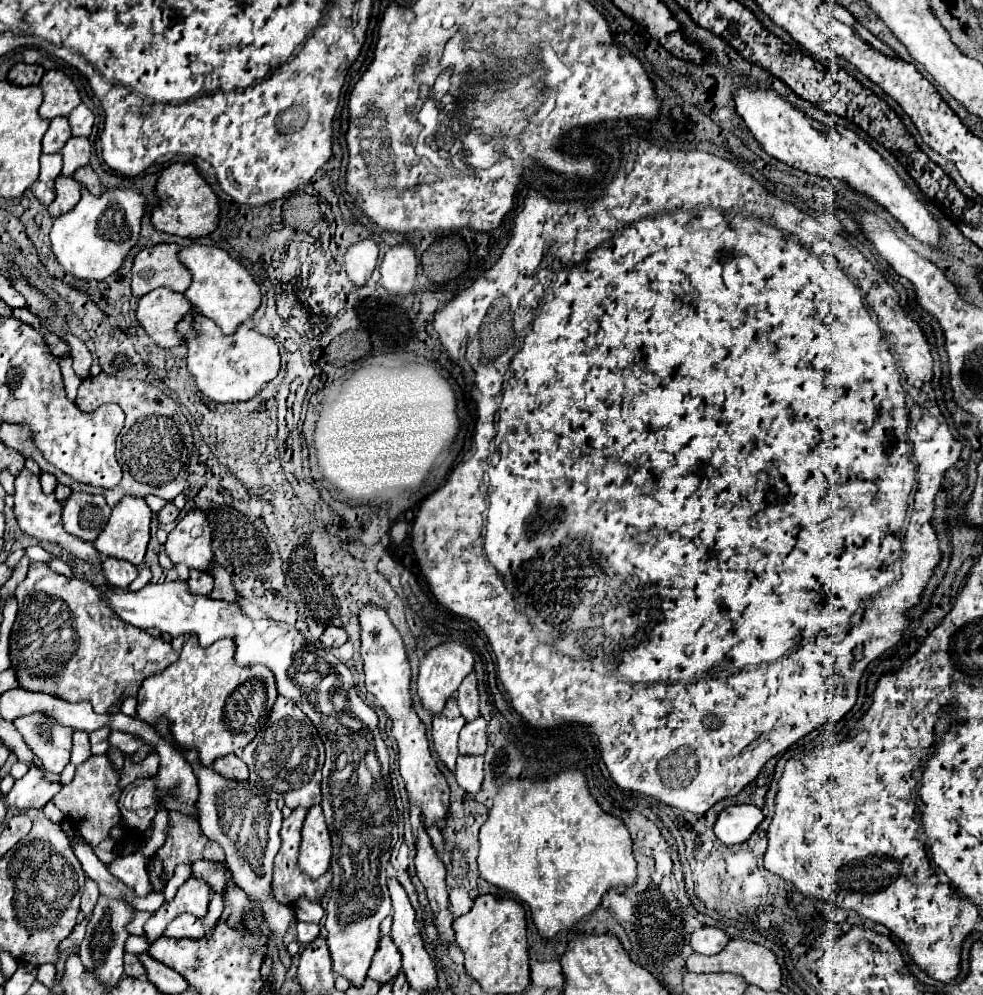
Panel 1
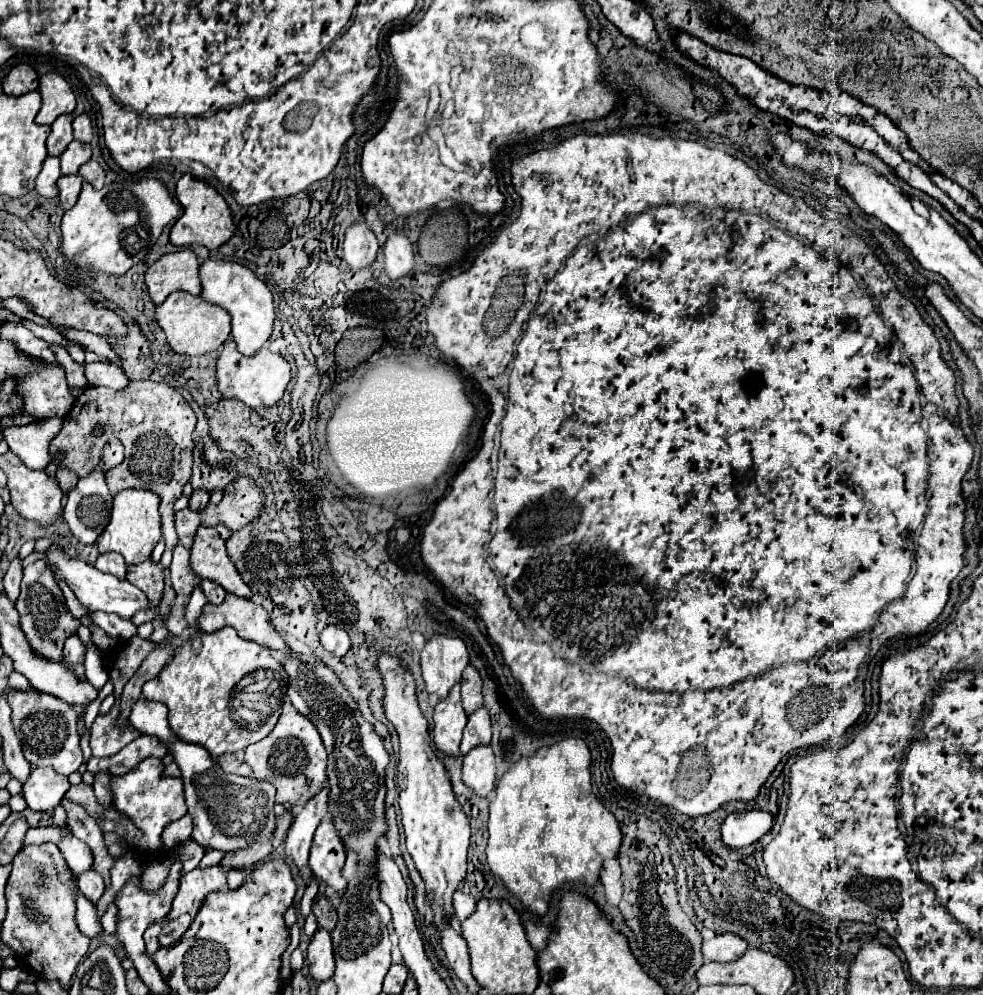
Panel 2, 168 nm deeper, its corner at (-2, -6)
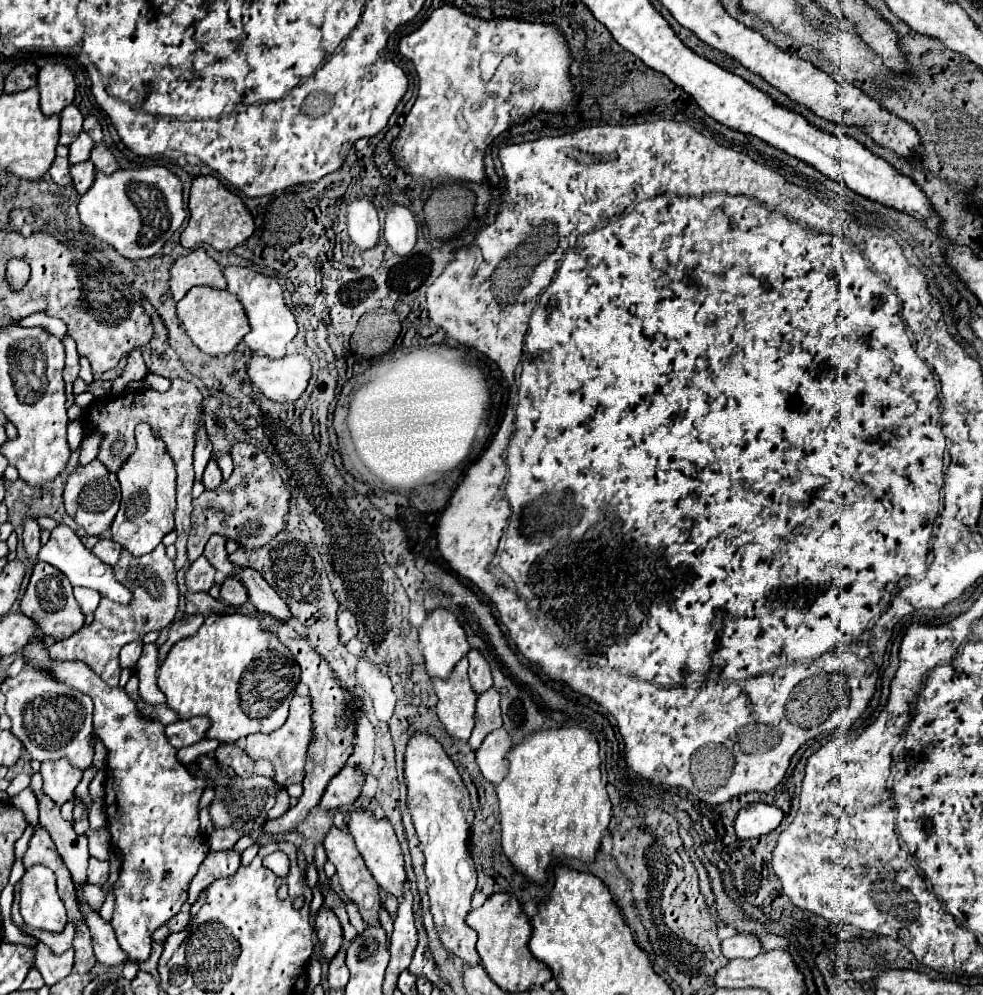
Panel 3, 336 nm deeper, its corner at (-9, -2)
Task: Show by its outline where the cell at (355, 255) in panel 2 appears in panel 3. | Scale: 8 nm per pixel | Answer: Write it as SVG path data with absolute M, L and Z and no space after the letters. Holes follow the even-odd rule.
M356 198L346 208L346 222L350 240L360 250L370 250L378 244L380 238L380 222L378 212L368 198Z

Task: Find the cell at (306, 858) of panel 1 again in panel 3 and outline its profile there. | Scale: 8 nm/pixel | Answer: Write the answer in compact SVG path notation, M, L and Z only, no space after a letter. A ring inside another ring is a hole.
M330 828L328 836L324 838L324 848L326 848L328 860L336 866L336 874L338 874L338 880L340 880L340 886L342 886L342 892L346 894L346 898L358 906L358 912L360 912L360 916L364 918L366 924L380 926L380 918L378 918L380 898L376 902L378 884L376 884L376 880L372 880L372 874L368 872L368 868L366 868L366 864L364 864L364 860L360 856L360 852L356 850L356 844L354 844L352 836L348 832L344 832L344 830Z

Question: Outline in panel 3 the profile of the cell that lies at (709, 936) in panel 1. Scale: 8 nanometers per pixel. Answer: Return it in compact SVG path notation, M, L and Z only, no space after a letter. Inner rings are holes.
M736 934L722 942L722 954L728 960L734 958L754 958L762 952L762 946L754 934Z

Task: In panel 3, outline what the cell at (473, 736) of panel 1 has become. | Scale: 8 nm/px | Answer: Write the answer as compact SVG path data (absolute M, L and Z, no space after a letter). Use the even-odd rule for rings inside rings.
M490 688L482 694L478 694L476 700L476 714L474 714L474 730L472 736L468 740L468 744L472 746L472 750L480 748L482 740L496 728L502 726L502 716L500 716L500 694L496 692L496 688Z

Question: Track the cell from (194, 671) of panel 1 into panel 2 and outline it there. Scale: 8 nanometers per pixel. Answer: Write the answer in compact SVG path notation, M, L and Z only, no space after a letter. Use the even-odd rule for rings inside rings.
M227 626L213 634L205 634L201 630L191 634L191 638L177 650L177 656L171 658L171 662L159 672L159 676L143 684L143 698L153 700L153 702L163 702L169 708L171 730L181 740L207 748L207 752L215 760L221 754L245 750L249 744L263 740L273 730L273 726L277 724L277 718L281 714L285 688L287 688L287 674L281 668L281 662L277 658L273 658L267 648L239 638L235 628ZM257 670L267 672L267 686L263 692L259 690L257 684L243 688L243 680Z

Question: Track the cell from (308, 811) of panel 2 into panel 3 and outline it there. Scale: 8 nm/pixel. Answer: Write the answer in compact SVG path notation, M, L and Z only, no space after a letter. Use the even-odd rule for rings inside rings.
M344 766L338 776L334 776L322 796L318 808L322 810L336 810L342 806L350 806L358 800L366 774L356 766Z

